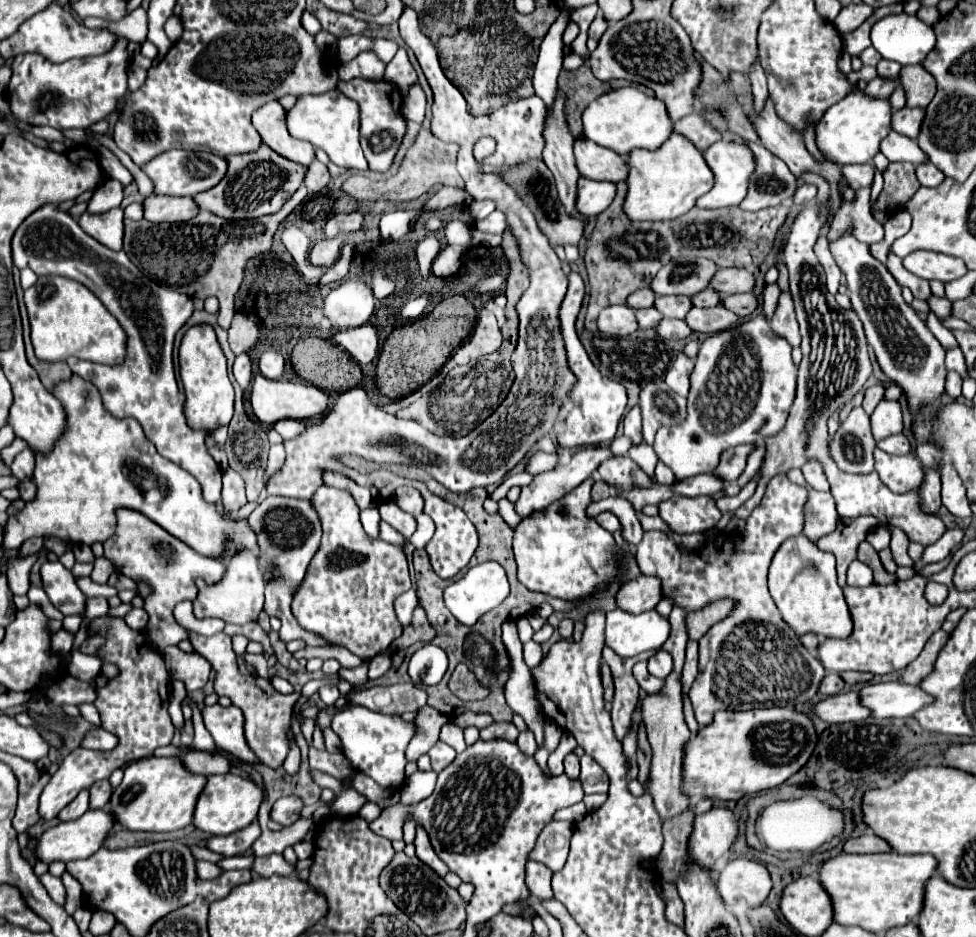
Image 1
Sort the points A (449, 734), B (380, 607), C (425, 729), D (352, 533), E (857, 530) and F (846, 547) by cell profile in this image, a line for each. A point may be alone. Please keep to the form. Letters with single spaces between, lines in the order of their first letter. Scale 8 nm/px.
A
B D
C
E F

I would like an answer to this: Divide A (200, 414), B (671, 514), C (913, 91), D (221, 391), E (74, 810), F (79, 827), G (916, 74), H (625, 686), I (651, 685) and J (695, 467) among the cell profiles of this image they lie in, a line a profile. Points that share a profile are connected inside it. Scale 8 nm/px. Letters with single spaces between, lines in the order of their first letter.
A D
B
C G
E
F
H
I
J

